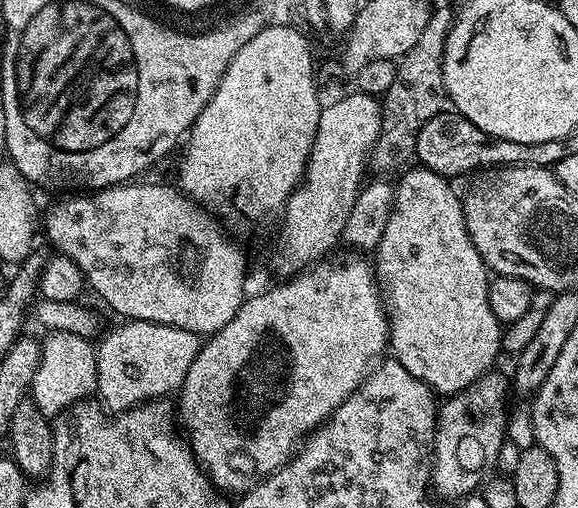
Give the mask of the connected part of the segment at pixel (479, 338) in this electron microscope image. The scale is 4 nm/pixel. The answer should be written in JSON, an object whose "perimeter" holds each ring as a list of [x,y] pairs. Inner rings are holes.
{"perimeter":[[[412,165],[404,173],[405,175],[401,177],[400,183],[395,184],[396,196],[390,213],[390,221],[386,221],[386,229],[374,248],[376,281],[382,292],[382,298],[388,313],[388,341],[391,354],[396,362],[402,365],[402,369],[414,373],[414,377],[418,377],[418,381],[422,381],[427,387],[431,387],[437,396],[447,397],[456,395],[462,389],[466,389],[474,381],[478,381],[478,377],[488,374],[497,366],[496,358],[502,355],[502,325],[490,309],[490,297],[488,296],[490,272],[488,266],[482,261],[482,257],[464,224],[464,205],[461,196],[459,194],[456,196],[456,191],[452,188],[453,184],[449,180],[430,169]]]}

